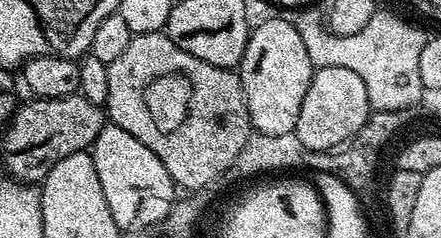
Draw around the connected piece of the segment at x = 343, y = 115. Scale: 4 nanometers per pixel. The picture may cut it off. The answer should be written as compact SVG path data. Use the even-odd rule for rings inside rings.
M318 67L311 76L309 91L305 91L305 103L301 103L301 115L297 115L295 134L307 151L337 147L337 143L345 143L345 139L361 131L372 112L364 81L349 71L349 67ZM319 89L329 89L329 107L319 107Z

